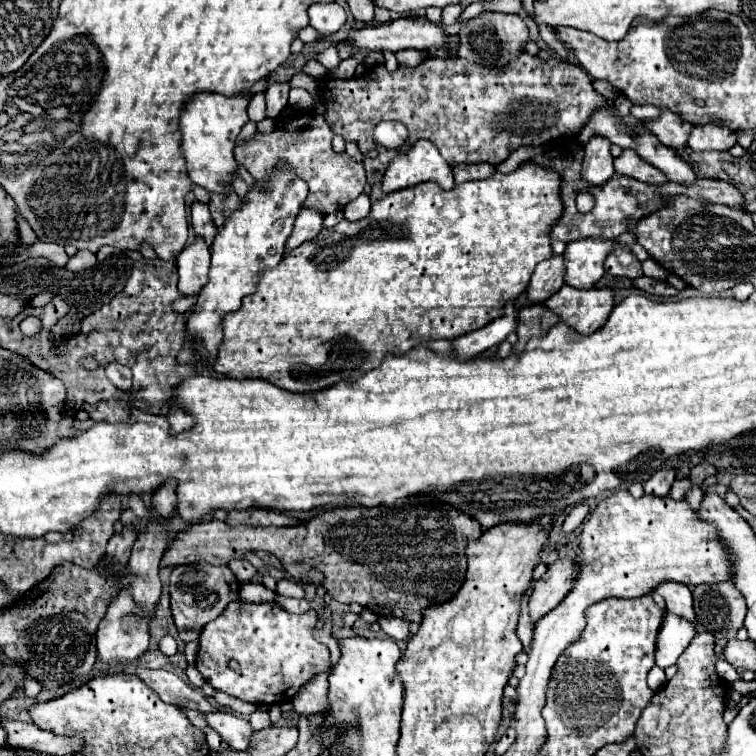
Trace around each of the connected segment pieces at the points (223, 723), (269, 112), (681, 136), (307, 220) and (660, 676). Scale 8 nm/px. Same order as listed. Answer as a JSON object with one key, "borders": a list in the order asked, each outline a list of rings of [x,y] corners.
{"borders":[[[[224,710],[210,712],[204,716],[206,716],[206,722],[222,736],[222,740],[230,748],[234,748],[234,750],[246,750],[248,748],[250,738],[252,738],[252,728],[250,728],[248,720],[238,718],[232,712],[224,712]]],[[[288,82],[270,84],[266,90],[266,118],[278,118],[288,106]]],[[[662,110],[660,118],[648,120],[648,128],[652,134],[658,136],[658,140],[674,150],[684,150],[688,148],[688,136],[692,132],[692,124],[686,124],[680,120],[680,116],[674,116],[666,110]]],[[[302,208],[296,222],[294,222],[294,230],[292,230],[290,238],[286,240],[284,256],[288,256],[288,252],[292,248],[316,238],[318,232],[322,230],[322,220],[324,220],[324,216],[320,212],[314,212],[312,208]]],[[[654,666],[654,668],[650,670],[650,674],[648,674],[648,686],[650,686],[652,690],[660,690],[660,688],[664,686],[664,682],[666,682],[664,670],[658,668],[658,666]]]]}

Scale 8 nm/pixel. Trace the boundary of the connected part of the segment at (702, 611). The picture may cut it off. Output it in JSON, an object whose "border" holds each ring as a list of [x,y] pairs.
{"border":[[[732,582],[700,584],[692,590],[698,624],[714,638],[730,640],[744,626],[746,600]]]}

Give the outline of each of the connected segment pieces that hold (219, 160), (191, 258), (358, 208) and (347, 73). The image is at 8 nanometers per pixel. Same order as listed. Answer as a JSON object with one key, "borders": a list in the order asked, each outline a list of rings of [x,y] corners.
{"borders":[[[[198,94],[192,96],[192,100],[186,102],[180,118],[182,128],[182,152],[186,156],[188,176],[196,186],[206,188],[208,192],[226,194],[232,184],[232,178],[238,170],[238,164],[234,160],[234,146],[240,130],[244,124],[250,122],[246,114],[246,106],[252,100],[254,94],[246,96],[218,96],[218,94]]],[[[194,240],[192,246],[184,248],[176,260],[178,266],[178,290],[182,296],[198,296],[200,290],[208,282],[208,268],[210,268],[210,248],[204,240]]],[[[360,194],[356,200],[352,200],[346,208],[344,208],[344,218],[354,222],[354,220],[362,220],[370,214],[370,198],[366,194]]],[[[360,50],[354,57],[341,61],[338,68],[331,71],[332,78],[348,79],[355,75],[355,69],[359,62],[367,53],[366,50]]]]}

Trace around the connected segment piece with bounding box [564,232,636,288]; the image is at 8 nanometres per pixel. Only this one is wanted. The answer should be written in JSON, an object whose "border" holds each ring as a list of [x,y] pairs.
{"border":[[[626,232],[618,240],[600,240],[600,238],[584,238],[576,242],[568,242],[564,250],[564,284],[574,288],[594,288],[598,280],[604,276],[604,260],[612,252],[614,246],[632,246],[636,244],[636,236]]]}

